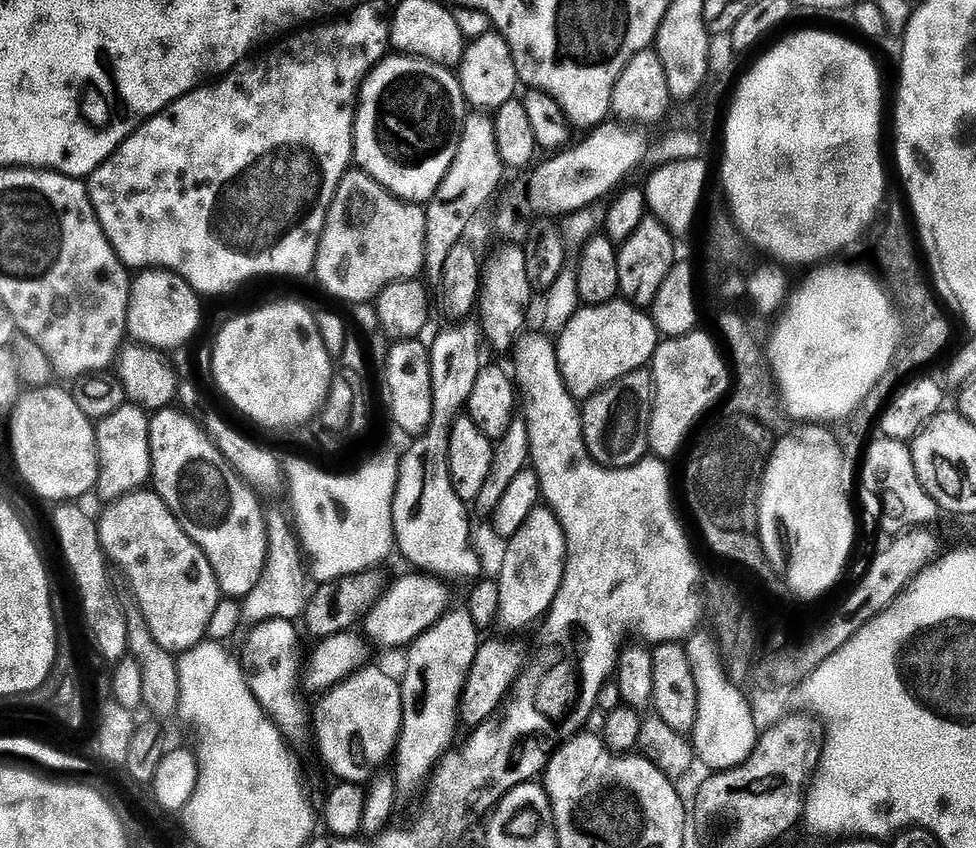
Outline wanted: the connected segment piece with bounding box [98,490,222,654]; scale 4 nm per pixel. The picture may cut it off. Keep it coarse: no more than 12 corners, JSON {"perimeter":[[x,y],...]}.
{"perimeter":[[154,490],[98,516],[154,642],[205,643],[222,599]]}

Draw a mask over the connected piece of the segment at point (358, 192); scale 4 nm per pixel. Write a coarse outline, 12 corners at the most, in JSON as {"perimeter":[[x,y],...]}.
{"perimeter":[[349,170],[315,279],[352,304],[424,272],[426,214]]}

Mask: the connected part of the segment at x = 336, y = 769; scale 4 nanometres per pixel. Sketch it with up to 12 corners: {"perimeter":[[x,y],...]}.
{"perimeter":[[365,666],[327,690],[316,744],[345,784],[391,759],[401,681]]}

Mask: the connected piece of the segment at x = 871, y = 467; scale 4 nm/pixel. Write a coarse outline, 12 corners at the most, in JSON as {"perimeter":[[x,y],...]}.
{"perimeter":[[874,440],[865,478],[880,491],[881,526],[899,534],[941,515],[918,482],[911,447]]}

